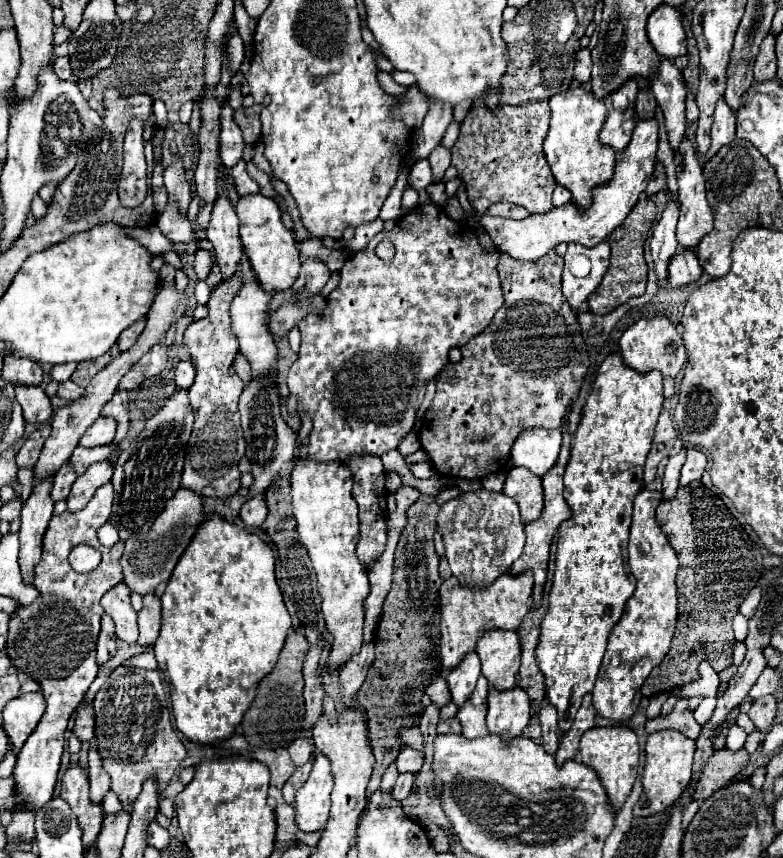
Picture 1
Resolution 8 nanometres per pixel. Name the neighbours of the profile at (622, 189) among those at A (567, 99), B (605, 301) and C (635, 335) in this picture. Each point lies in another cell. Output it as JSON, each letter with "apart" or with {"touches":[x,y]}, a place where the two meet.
{"A":{"touches":[596,186]},"B":{"touches":[625,217]},"C":"apart"}

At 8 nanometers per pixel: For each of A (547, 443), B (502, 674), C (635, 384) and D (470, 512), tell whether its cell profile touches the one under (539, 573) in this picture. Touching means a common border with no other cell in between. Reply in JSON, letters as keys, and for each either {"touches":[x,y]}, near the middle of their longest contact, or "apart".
{"A":{"touches":[557,456]},"B":"apart","C":{"touches":[563,486]},"D":{"touches":[522,549]}}

